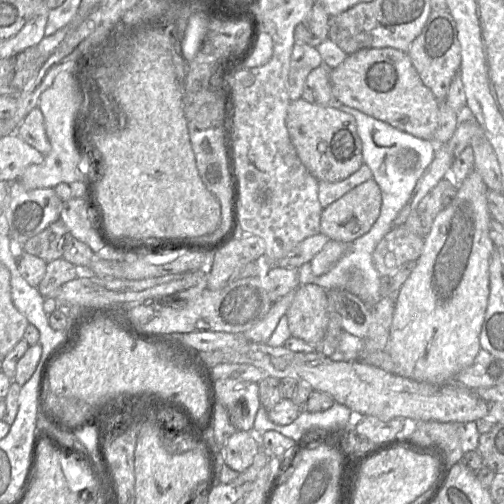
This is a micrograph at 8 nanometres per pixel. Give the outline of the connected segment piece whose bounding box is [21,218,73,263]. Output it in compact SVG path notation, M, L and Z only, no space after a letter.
M59 218L37 235L26 240L21 250L44 259L47 263L61 258L67 238L73 237Z

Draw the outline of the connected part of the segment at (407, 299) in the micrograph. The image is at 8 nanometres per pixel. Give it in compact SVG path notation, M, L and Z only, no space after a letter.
M475 169L458 185L456 197L436 216L416 267L396 295L386 350L401 365L400 376L444 385L470 366L481 349L479 337L490 293L489 265L496 249L489 235L492 217L487 204L487 191L488 187Z

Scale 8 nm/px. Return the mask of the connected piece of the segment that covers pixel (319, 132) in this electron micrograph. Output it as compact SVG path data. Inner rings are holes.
M300 98L291 101L287 110L290 140L302 163L318 181L341 182L364 164L355 119L342 111L340 105L343 104L317 105Z

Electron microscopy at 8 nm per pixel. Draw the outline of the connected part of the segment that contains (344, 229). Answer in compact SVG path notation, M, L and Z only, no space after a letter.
M373 179L366 181L323 209L320 233L330 240L352 243L372 229L380 216L381 207L382 193L379 185Z

